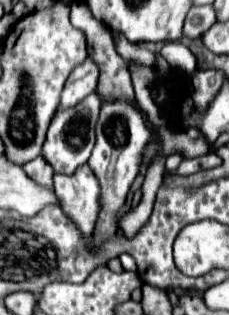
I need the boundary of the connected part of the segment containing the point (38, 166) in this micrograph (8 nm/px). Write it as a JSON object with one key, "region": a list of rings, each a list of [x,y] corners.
{"region":[[[40,154],[38,158],[26,162],[26,164],[24,164],[24,170],[26,170],[36,182],[40,182],[42,186],[52,188],[52,174],[54,174],[54,170],[52,170],[52,166],[44,160],[42,154]]]}

